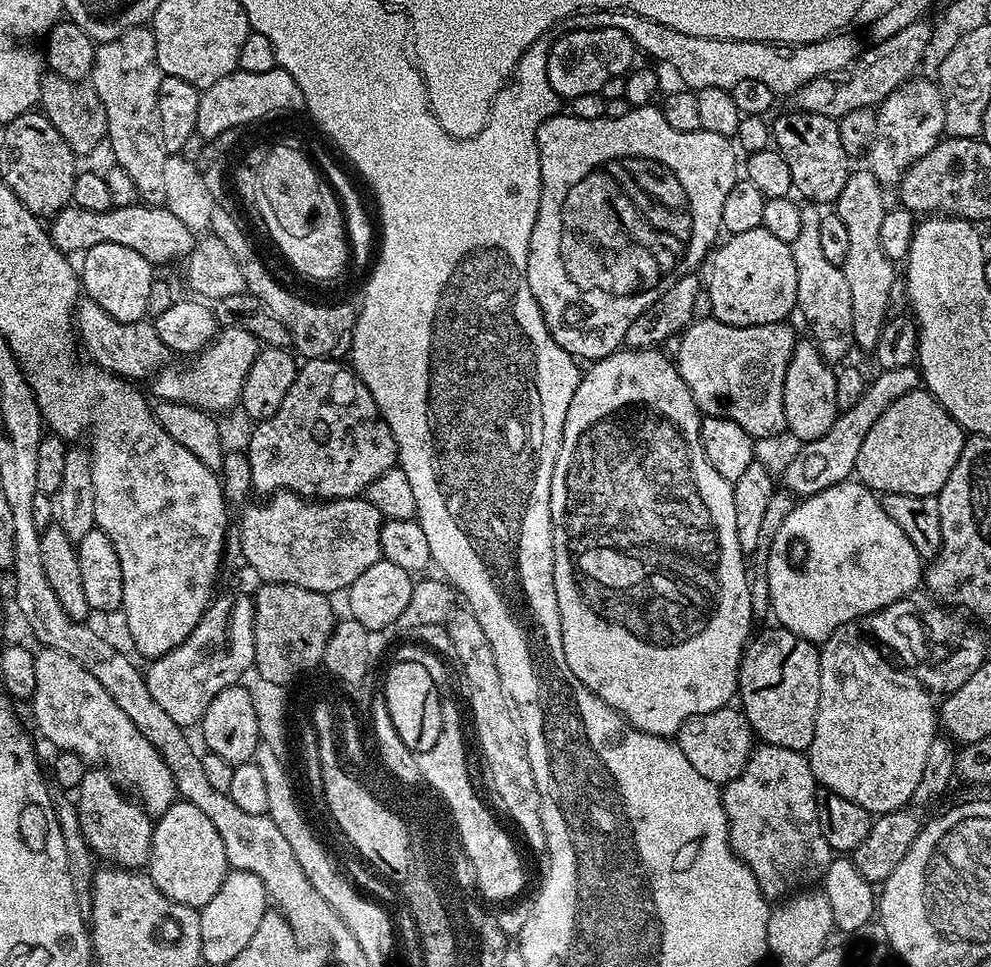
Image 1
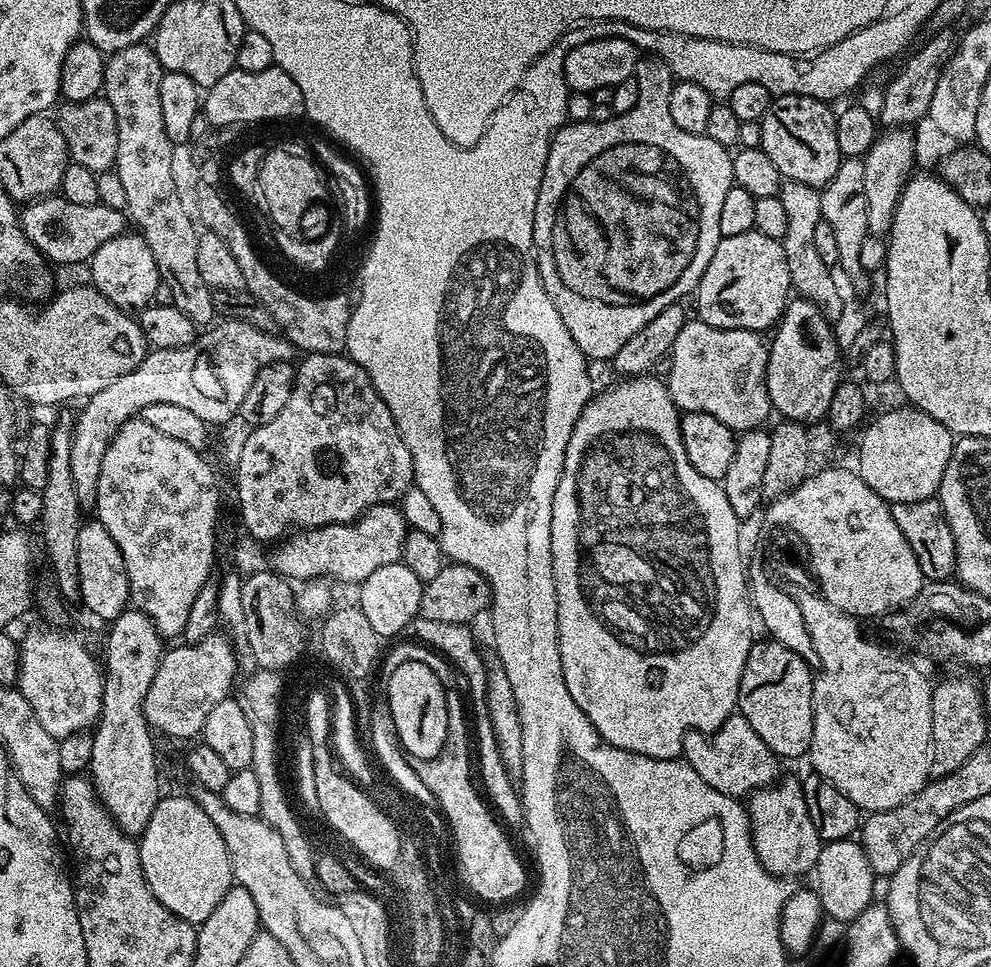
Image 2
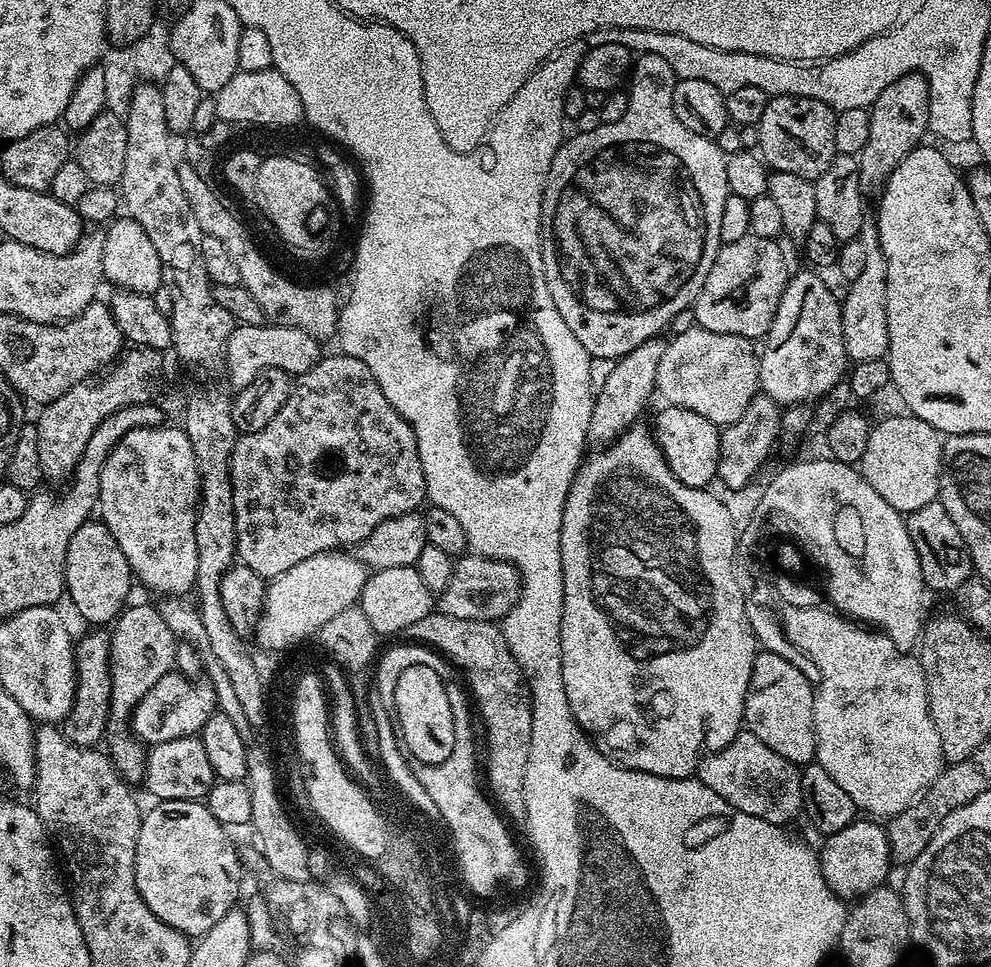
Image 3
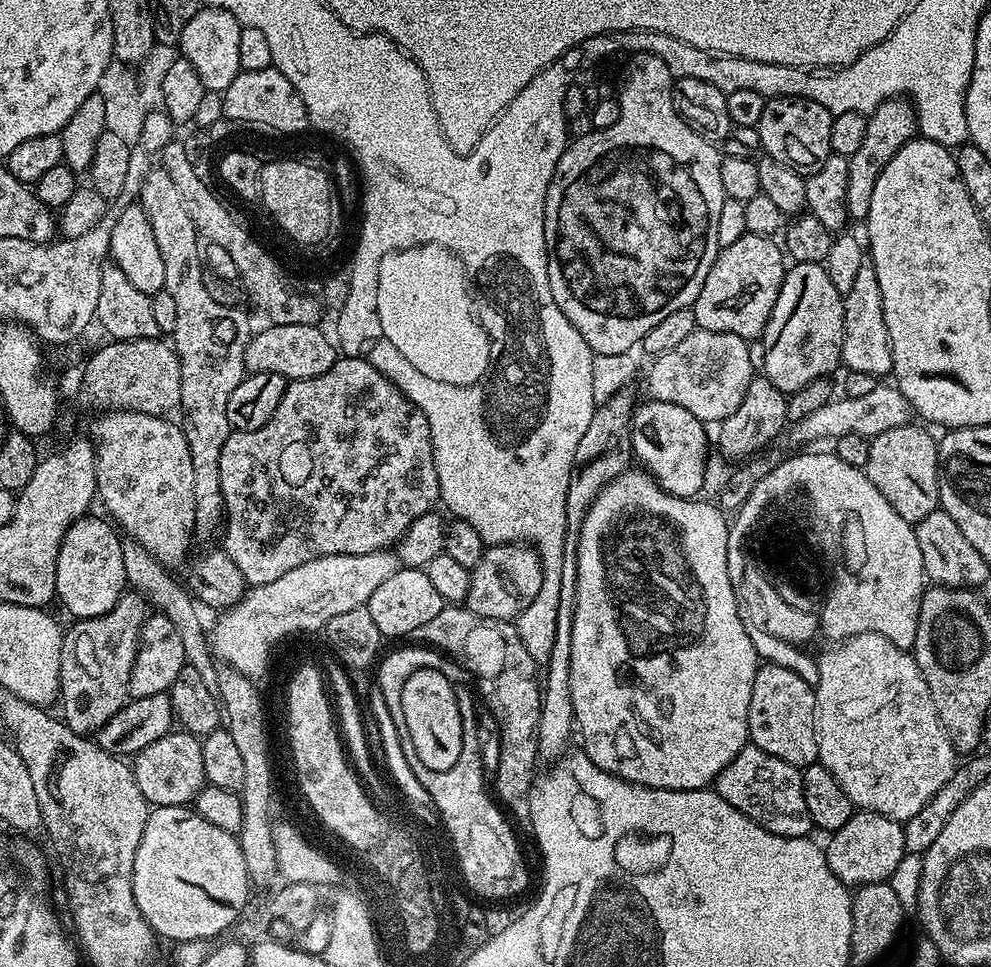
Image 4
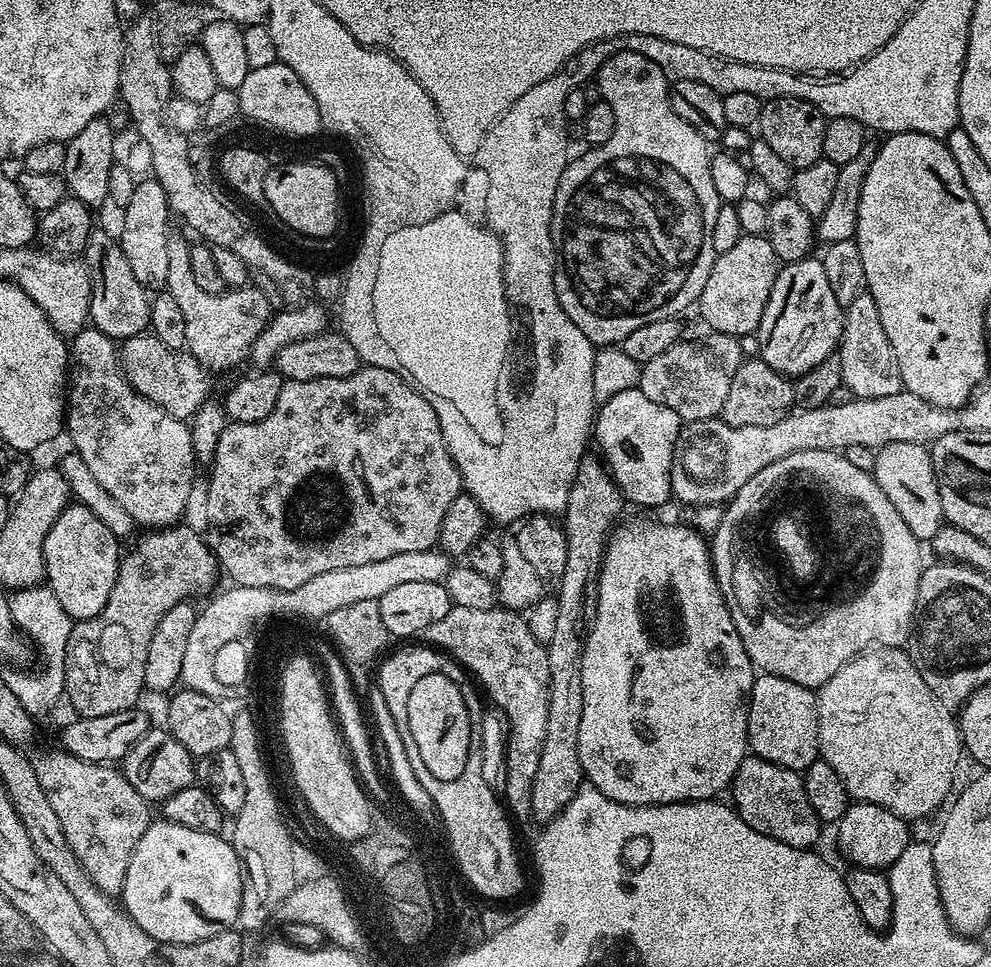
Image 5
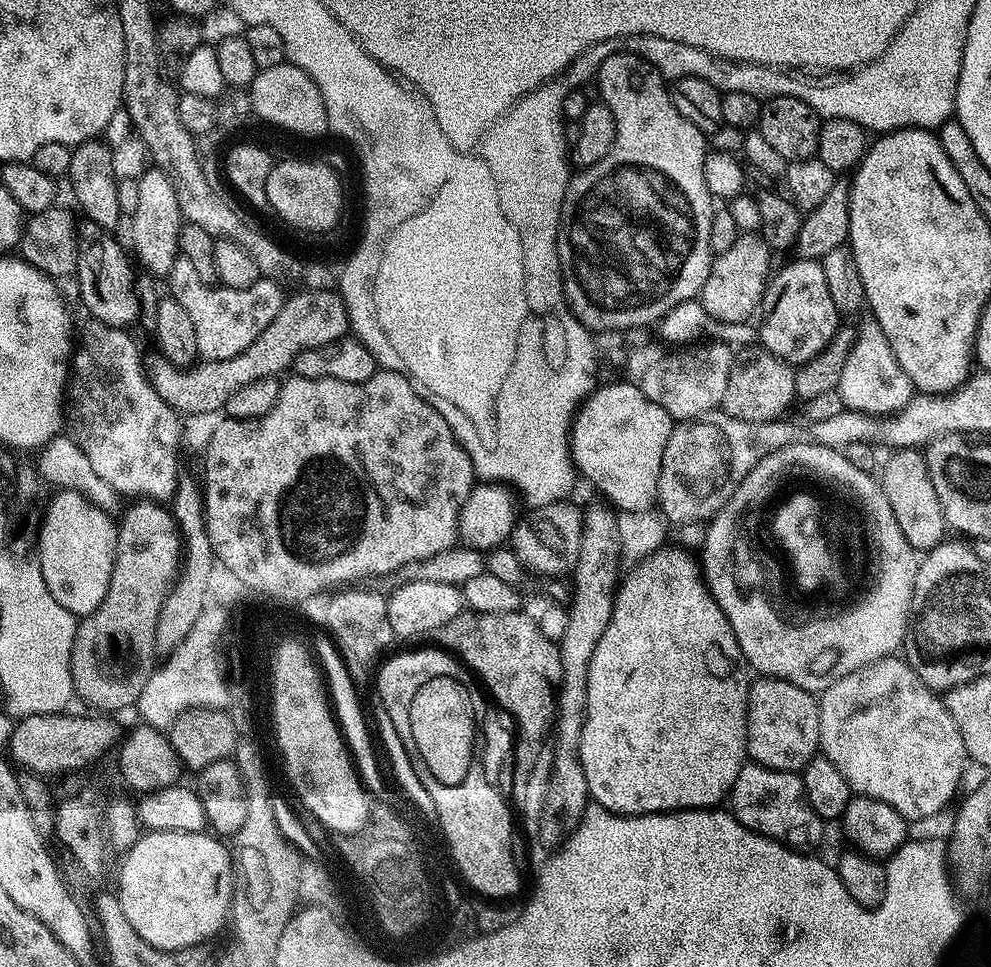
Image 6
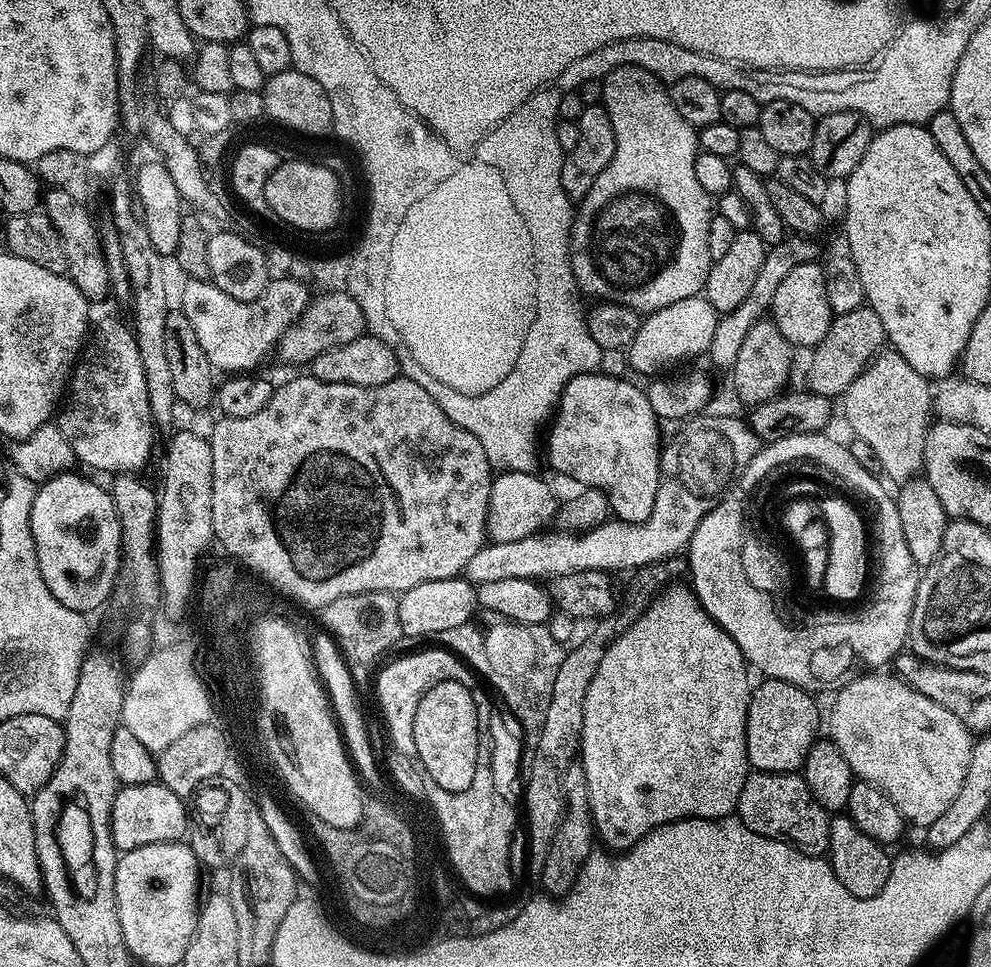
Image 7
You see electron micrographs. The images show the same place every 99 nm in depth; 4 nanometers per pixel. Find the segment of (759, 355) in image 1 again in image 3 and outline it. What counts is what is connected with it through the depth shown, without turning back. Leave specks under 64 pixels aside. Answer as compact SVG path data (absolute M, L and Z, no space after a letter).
M691 327L668 340L666 354L658 362L656 392L665 405L694 410L718 426L738 422L760 392L760 362L752 349L753 341Z

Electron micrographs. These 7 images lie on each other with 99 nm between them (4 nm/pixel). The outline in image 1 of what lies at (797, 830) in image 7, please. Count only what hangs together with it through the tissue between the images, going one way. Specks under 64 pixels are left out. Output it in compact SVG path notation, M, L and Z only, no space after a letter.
M725 706L710 714L692 716L676 731L674 740L679 744L682 754L686 754L690 766L694 766L694 770L698 770L702 778L717 786L726 785L738 776L746 766L748 754L754 747L752 728L743 711L736 706Z

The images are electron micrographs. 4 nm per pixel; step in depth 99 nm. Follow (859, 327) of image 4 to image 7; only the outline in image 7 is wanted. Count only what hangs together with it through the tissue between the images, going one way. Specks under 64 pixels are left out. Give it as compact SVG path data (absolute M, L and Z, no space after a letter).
M884 350L844 391L842 397L842 411L850 420L856 438L871 445L871 449L882 462L883 475L889 476L896 486L907 484L909 480L919 477L924 467L924 436L930 427L928 412L930 416L934 408L934 388L928 384L931 384L929 377L918 374L918 370L914 370L914 366L906 362L906 358L899 356L894 350Z

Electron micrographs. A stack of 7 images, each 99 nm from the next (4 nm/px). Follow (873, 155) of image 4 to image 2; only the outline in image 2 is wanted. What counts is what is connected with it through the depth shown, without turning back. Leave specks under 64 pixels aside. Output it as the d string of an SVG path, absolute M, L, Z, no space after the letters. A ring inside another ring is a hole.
M959 25L935 29L928 42L920 49L915 49L889 82L882 100L880 112L881 123L888 128L904 128L915 125L926 116L936 99L938 78L943 76L946 67L956 57L963 40L964 32ZM918 50L918 51L917 51ZM885 123L885 124L884 124Z

